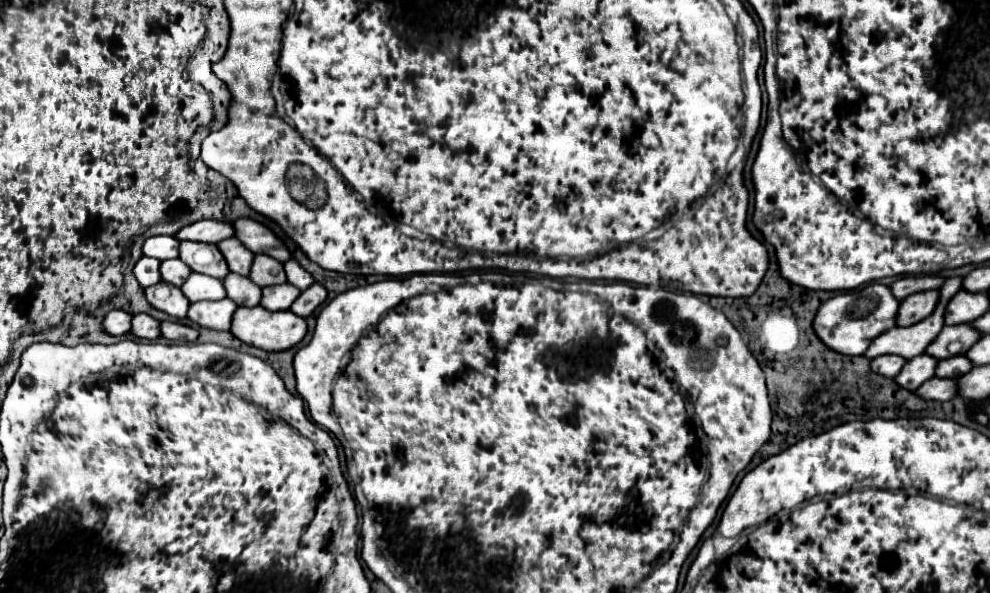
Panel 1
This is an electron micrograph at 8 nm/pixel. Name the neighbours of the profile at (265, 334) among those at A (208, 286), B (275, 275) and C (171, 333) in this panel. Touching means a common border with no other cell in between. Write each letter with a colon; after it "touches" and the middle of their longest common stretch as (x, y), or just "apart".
A: apart
B: apart
C: apart

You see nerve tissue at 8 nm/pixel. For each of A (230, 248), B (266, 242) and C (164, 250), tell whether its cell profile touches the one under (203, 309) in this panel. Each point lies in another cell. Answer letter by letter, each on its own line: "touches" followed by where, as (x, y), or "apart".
A: apart
B: apart
C: apart

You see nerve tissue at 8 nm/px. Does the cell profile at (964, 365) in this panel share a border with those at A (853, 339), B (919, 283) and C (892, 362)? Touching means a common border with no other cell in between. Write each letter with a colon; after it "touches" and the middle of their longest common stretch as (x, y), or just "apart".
A: apart
B: apart
C: apart

